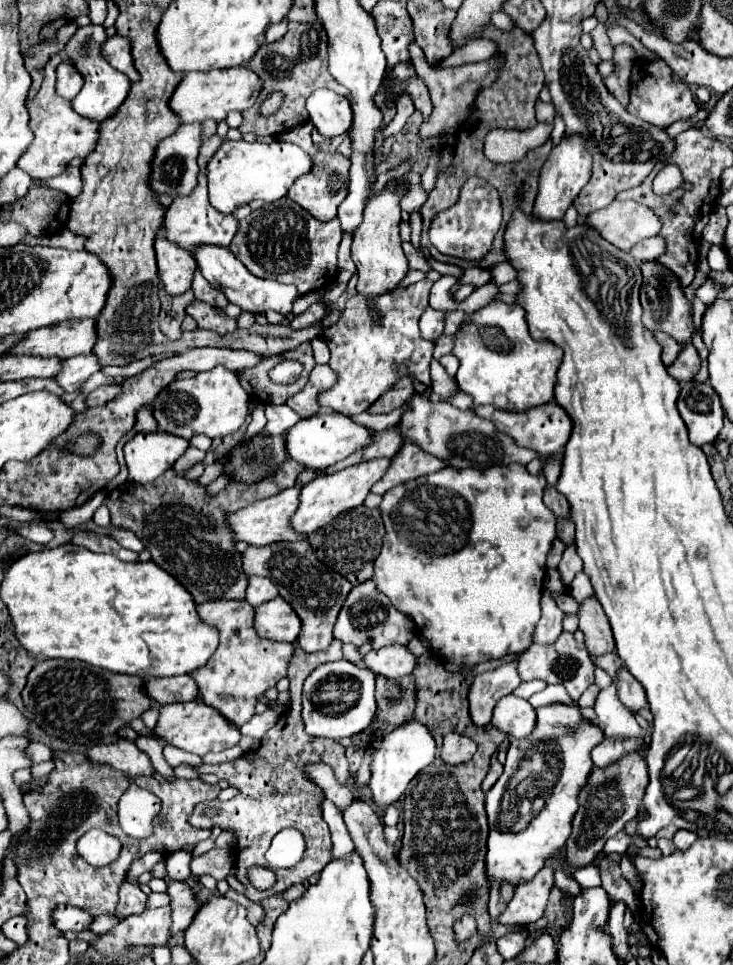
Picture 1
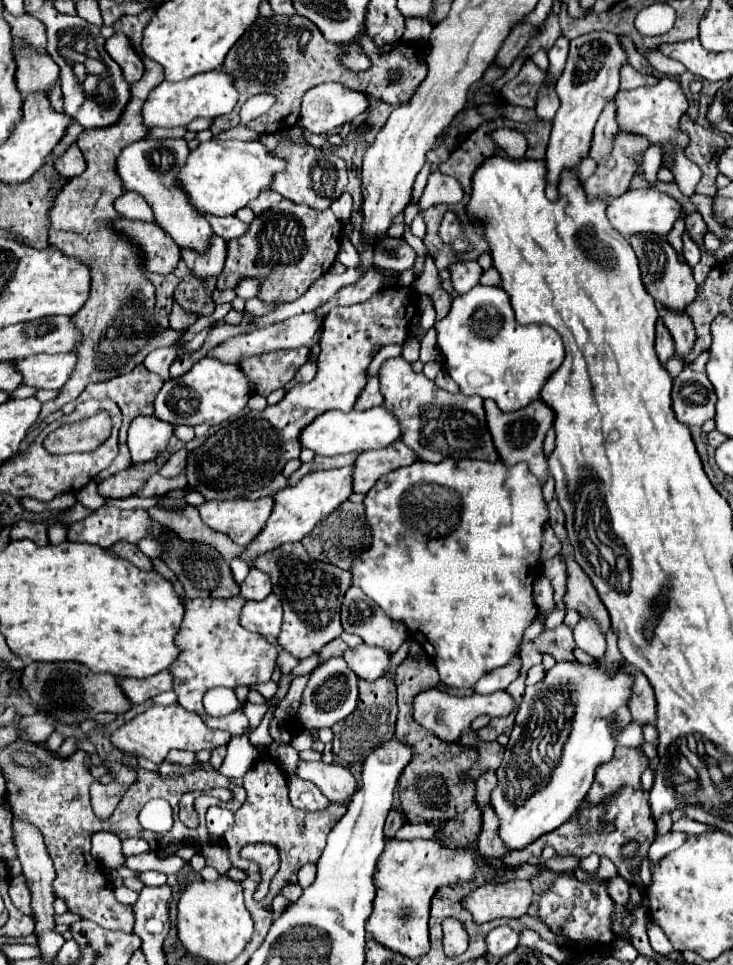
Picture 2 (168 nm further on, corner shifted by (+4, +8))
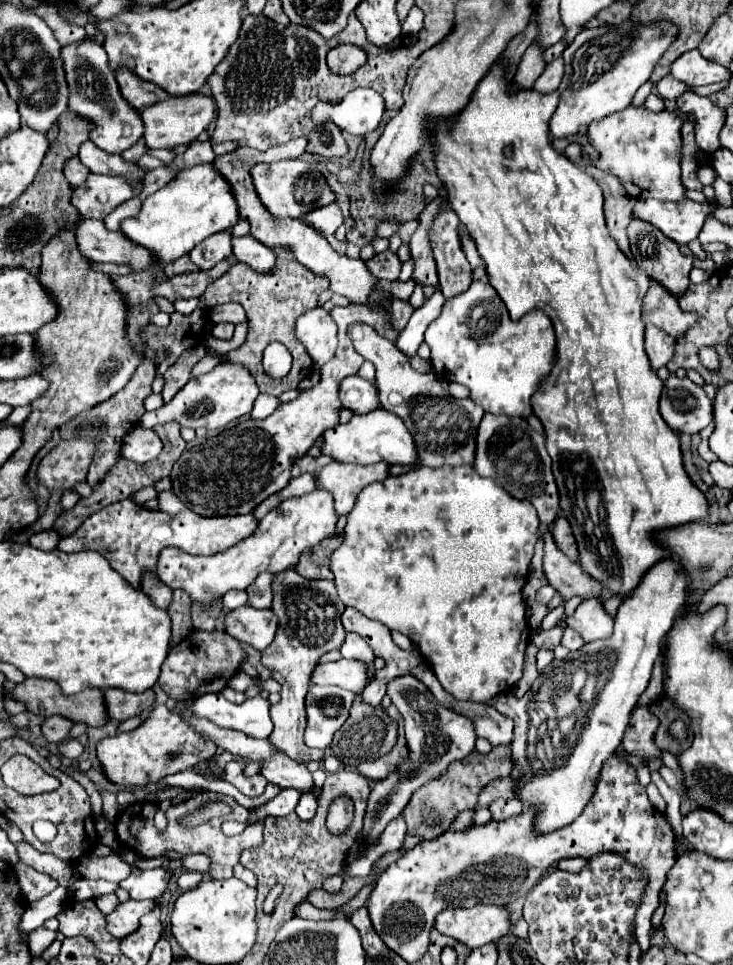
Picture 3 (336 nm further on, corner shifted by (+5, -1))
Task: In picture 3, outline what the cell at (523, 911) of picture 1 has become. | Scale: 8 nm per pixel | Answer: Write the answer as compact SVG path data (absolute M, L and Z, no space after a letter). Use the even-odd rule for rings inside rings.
M477 905L477 907L455 907L443 909L435 927L453 939L463 941L467 947L475 949L485 943L501 939L511 931L511 913L507 905Z

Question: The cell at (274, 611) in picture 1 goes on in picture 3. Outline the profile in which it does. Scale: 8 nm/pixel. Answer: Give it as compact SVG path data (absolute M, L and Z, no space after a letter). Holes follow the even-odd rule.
M245 605L225 615L225 631L237 641L249 643L259 651L271 645L277 629L279 629L279 621L271 609L259 611Z

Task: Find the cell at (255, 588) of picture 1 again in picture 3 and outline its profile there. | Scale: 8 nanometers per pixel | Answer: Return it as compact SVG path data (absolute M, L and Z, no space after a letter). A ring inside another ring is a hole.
M261 573L253 585L249 585L247 595L249 595L249 605L255 609L269 609L271 607L271 573Z

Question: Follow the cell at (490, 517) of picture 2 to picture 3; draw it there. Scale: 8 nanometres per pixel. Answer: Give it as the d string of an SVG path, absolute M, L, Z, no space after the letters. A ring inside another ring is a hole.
M443 466L435 469L421 467L399 477L387 477L381 483L371 483L359 493L357 505L347 515L345 541L331 557L331 571L335 575L341 601L347 607L359 609L365 617L387 625L391 631L399 631L405 637L409 637L419 647L427 665L437 675L439 683L447 693L451 693L459 701L485 703L493 699L497 693L509 691L521 679L525 647L529 643L529 625L525 619L527 605L523 599L523 585L529 579L527 575L533 559L533 545L537 541L537 531L539 531L539 517L533 505L529 505L529 501L511 497L501 489L501 485L497 485L493 479L481 477L473 467Z

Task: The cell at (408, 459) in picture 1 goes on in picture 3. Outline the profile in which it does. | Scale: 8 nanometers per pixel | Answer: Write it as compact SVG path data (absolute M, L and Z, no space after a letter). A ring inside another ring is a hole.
M329 463L317 473L317 485L321 489L329 489L335 497L337 515L347 515L353 509L357 495L363 487L375 481L383 481L389 477L387 463L375 465L345 465L345 463Z

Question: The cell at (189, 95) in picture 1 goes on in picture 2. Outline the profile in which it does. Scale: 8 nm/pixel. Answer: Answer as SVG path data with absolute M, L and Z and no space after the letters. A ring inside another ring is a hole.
M220 70L206 72L202 76L192 76L190 80L182 80L182 82L166 82L164 80L150 92L150 98L146 100L146 104L142 108L144 124L148 128L188 126L194 118L216 118L216 116L232 112L236 100L238 100L238 92L232 86L230 76Z

